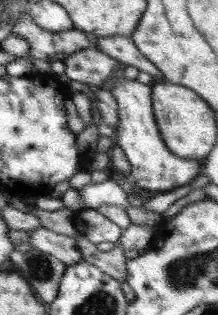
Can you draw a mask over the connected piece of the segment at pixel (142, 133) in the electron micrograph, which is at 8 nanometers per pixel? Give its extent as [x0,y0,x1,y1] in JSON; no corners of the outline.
[110,77,200,194]

